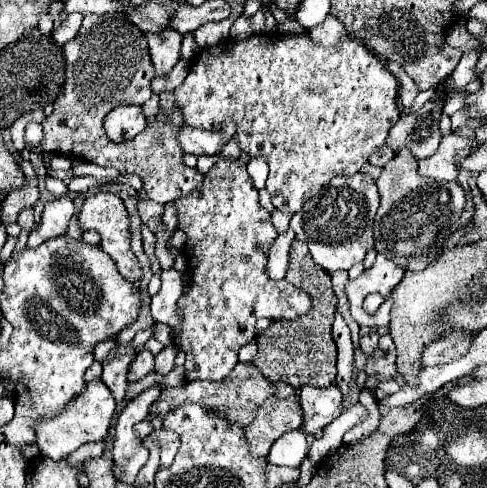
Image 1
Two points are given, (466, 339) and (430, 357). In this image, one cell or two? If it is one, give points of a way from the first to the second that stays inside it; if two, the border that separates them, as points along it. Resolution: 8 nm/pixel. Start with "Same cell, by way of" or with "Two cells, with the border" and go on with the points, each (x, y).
Same cell, by way of (447, 344)

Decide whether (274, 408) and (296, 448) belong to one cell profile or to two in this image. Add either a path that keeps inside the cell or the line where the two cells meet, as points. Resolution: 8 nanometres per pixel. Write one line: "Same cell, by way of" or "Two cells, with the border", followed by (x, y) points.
Two cells, with the border (267, 458), (270, 448), (272, 447), (272, 444), (274, 444), (274, 442), (282, 434), (287, 434), (292, 430), (301, 429)

